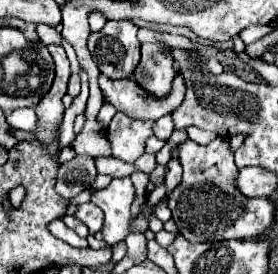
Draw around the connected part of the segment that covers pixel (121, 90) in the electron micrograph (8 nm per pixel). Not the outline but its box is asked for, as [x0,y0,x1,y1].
[98,75,184,121]

